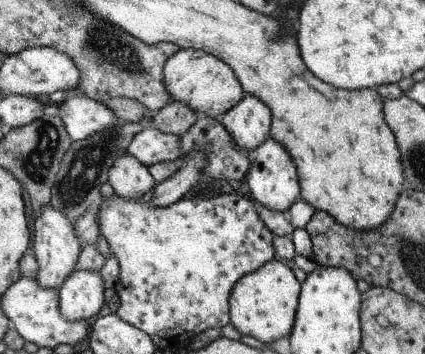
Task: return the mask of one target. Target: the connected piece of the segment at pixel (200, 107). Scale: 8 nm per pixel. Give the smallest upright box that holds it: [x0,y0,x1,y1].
[163,49,243,118]

